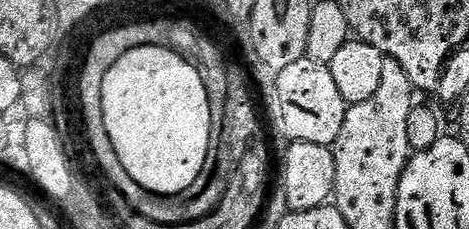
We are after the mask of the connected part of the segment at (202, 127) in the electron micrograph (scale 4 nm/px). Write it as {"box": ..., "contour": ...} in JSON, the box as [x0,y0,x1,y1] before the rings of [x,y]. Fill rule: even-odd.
{"box":[102,46,212,195],"contour":[[[145,46],[120,56],[104,76],[102,123],[108,132],[108,140],[112,140],[112,148],[124,172],[128,172],[130,179],[151,195],[156,190],[186,190],[202,176],[199,169],[202,158],[212,151],[210,101],[199,67],[194,65],[193,61],[183,58],[175,50],[166,50],[162,46]]]}

